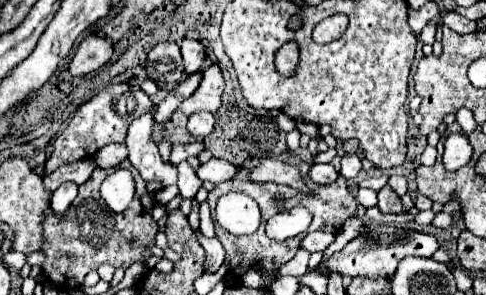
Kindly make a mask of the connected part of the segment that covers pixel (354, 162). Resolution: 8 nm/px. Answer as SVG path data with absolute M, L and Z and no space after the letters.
M344 155L342 157L342 169L340 169L342 177L354 179L360 171L362 171L362 163L360 163L360 159L356 155Z

